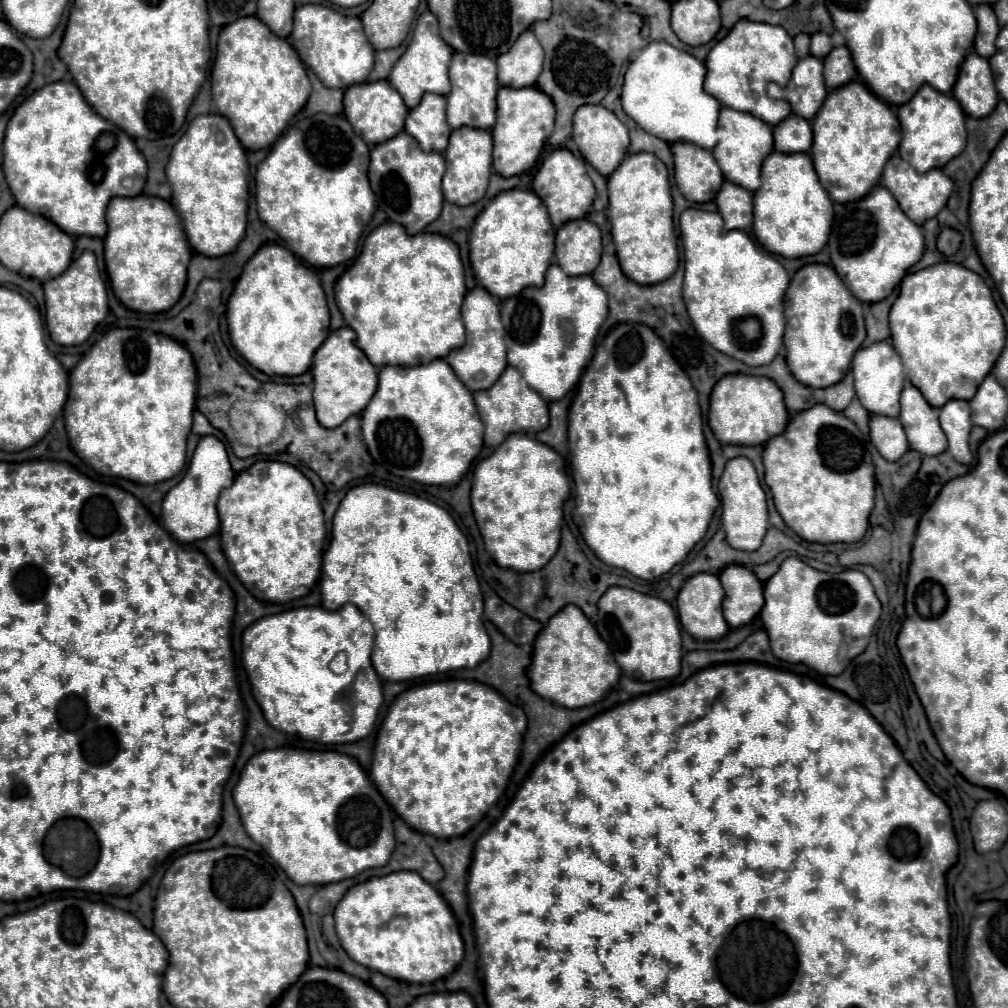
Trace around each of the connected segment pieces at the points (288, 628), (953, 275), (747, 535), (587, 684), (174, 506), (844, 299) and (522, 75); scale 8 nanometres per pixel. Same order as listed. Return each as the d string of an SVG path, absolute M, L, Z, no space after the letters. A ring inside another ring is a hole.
M346 604L334 612L321 606L304 606L264 616L246 628L242 636L242 662L252 684L252 694L270 726L320 744L348 744L372 732L382 704L382 682L370 662L372 646L374 628L354 604ZM338 652L346 652L348 670L344 674L334 674L328 668Z
M940 262L904 276L900 296L890 310L890 330L890 340L894 350L902 356L906 378L934 408L942 408L946 400L972 400L978 384L982 384L982 380L992 372L1006 342L1004 318L998 312L986 282L976 272L952 262Z
M742 456L732 458L726 464L724 474L718 482L718 492L722 500L722 526L724 526L728 544L738 550L758 550L768 530L768 504L766 504L766 492L760 486L760 480L752 462Z
M568 604L550 618L546 628L534 642L532 666L528 668L532 690L564 708L584 708L596 704L618 682L620 668L610 656L606 642L598 636L596 628L582 614L580 608Z
M202 436L184 478L166 494L162 502L162 524L174 536L174 540L178 540L180 544L190 544L208 538L218 530L220 526L216 512L218 494L224 488L230 488L234 476L236 474L230 466L224 442L220 442L216 436Z
M808 264L796 272L786 296L786 362L794 378L812 388L826 388L838 384L848 368L854 352L866 338L862 304L842 284L832 266Z
M526 30L510 52L498 56L498 80L500 86L510 88L528 88L536 86L536 80L542 72L544 52L536 36Z

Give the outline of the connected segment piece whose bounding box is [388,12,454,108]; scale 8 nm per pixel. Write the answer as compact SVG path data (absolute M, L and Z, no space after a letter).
M424 12L416 22L416 28L412 32L412 38L410 38L406 52L394 64L390 78L388 78L388 82L398 90L398 94L402 96L402 100L408 108L418 106L426 92L448 96L448 92L450 92L448 66L450 66L450 60L452 60L452 52L454 50L440 38L436 16L432 12Z

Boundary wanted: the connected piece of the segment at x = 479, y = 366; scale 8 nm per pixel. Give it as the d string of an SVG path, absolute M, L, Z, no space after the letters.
M482 286L470 290L462 304L462 320L466 326L466 344L458 350L452 350L446 356L446 362L454 368L456 376L466 384L468 390L486 390L498 380L498 376L508 366L506 360L506 344L504 344L504 326L500 320L498 300L490 296Z

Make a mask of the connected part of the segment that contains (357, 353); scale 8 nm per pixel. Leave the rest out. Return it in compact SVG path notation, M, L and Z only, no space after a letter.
M350 326L330 332L324 344L314 354L314 408L316 418L326 428L336 428L346 418L360 414L376 392L378 374L376 368L366 360L366 354L356 346L356 336Z

